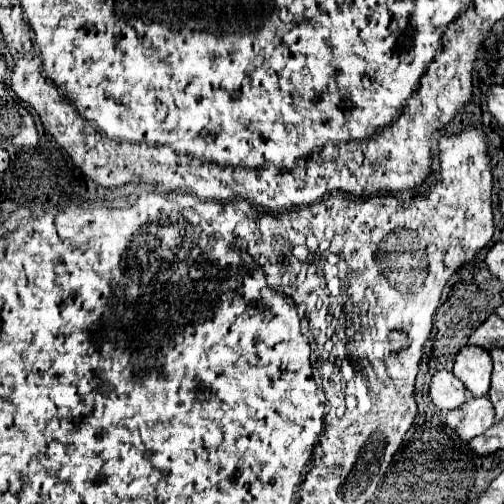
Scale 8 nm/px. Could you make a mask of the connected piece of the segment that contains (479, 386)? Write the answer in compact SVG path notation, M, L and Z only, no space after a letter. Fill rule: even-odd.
M463 347L459 355L455 357L453 373L457 379L463 381L467 391L471 391L473 397L485 397L489 391L489 379L493 371L493 361L489 351L479 347Z

